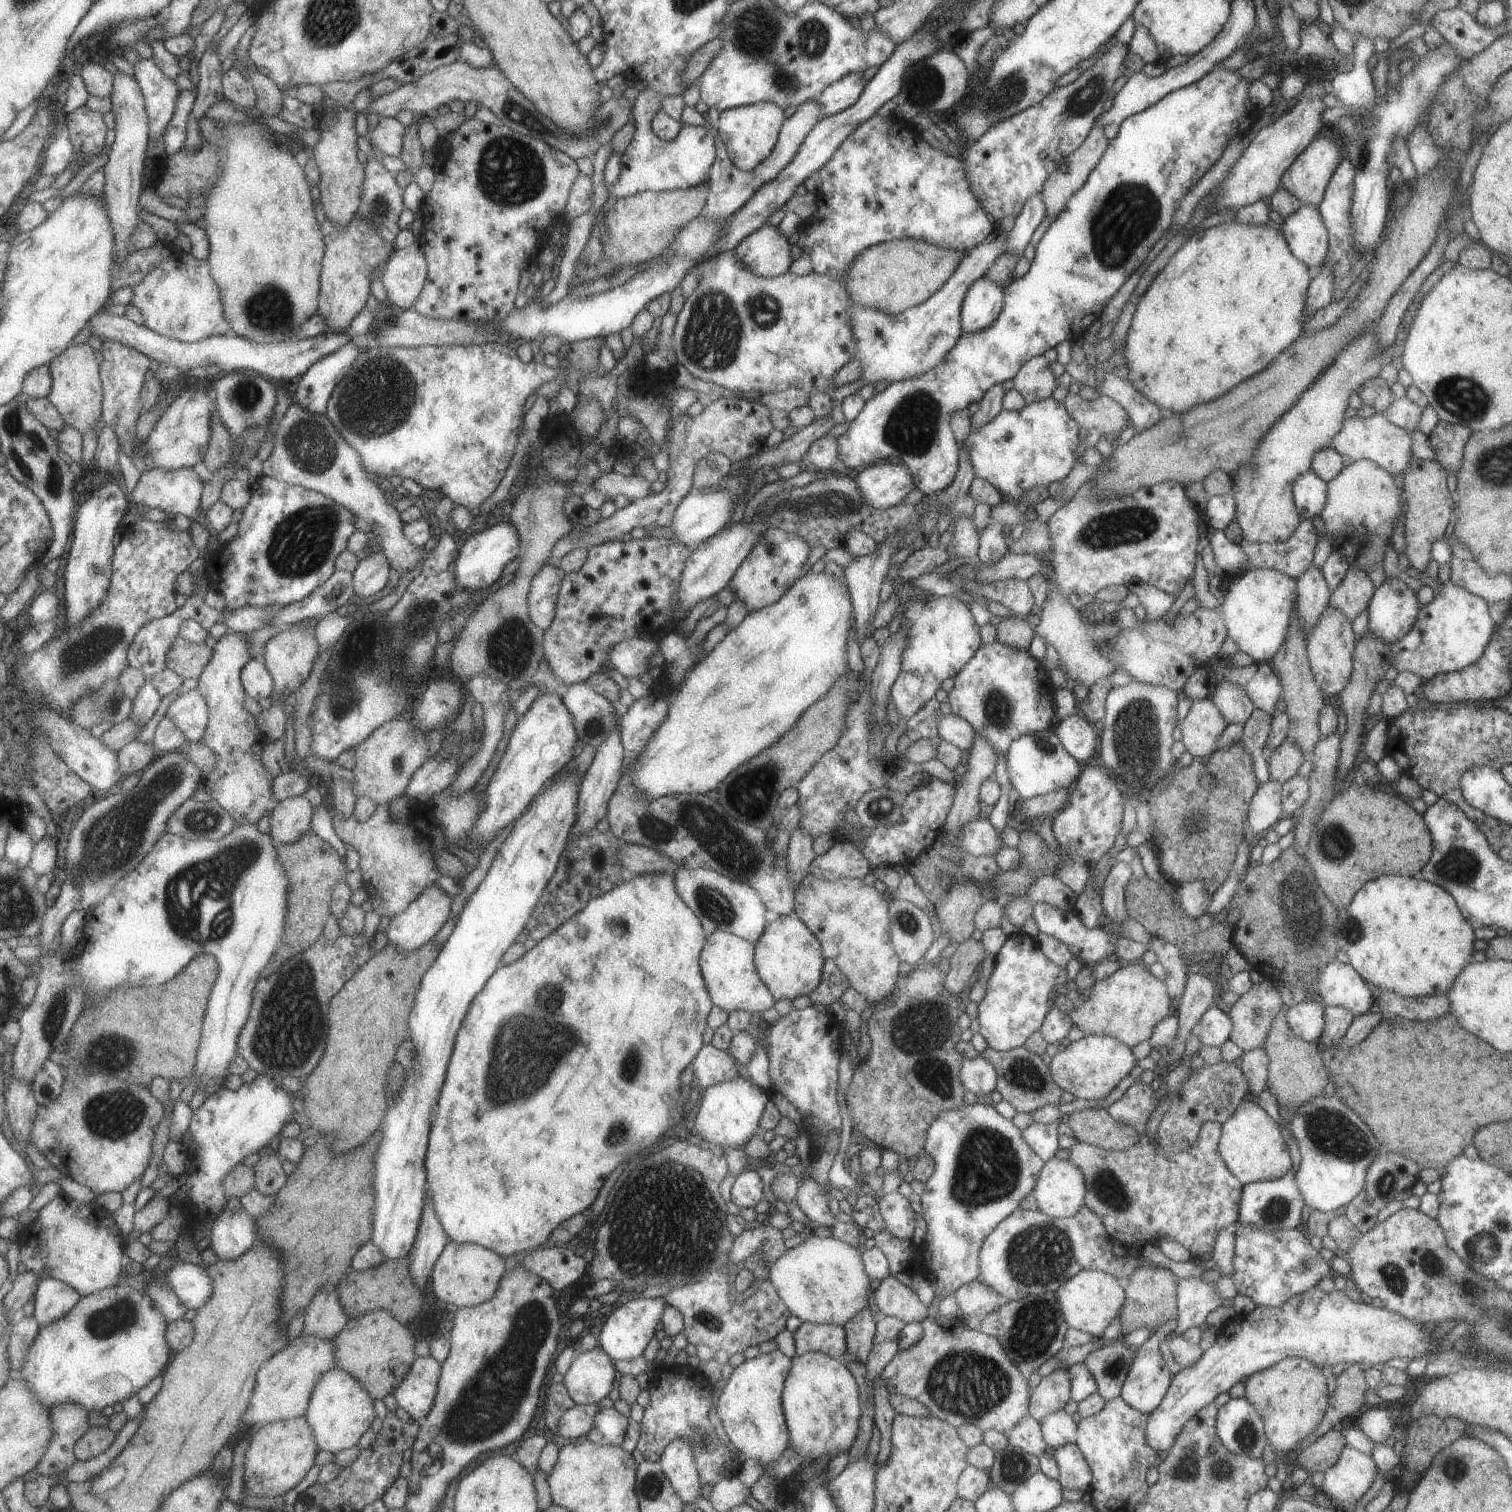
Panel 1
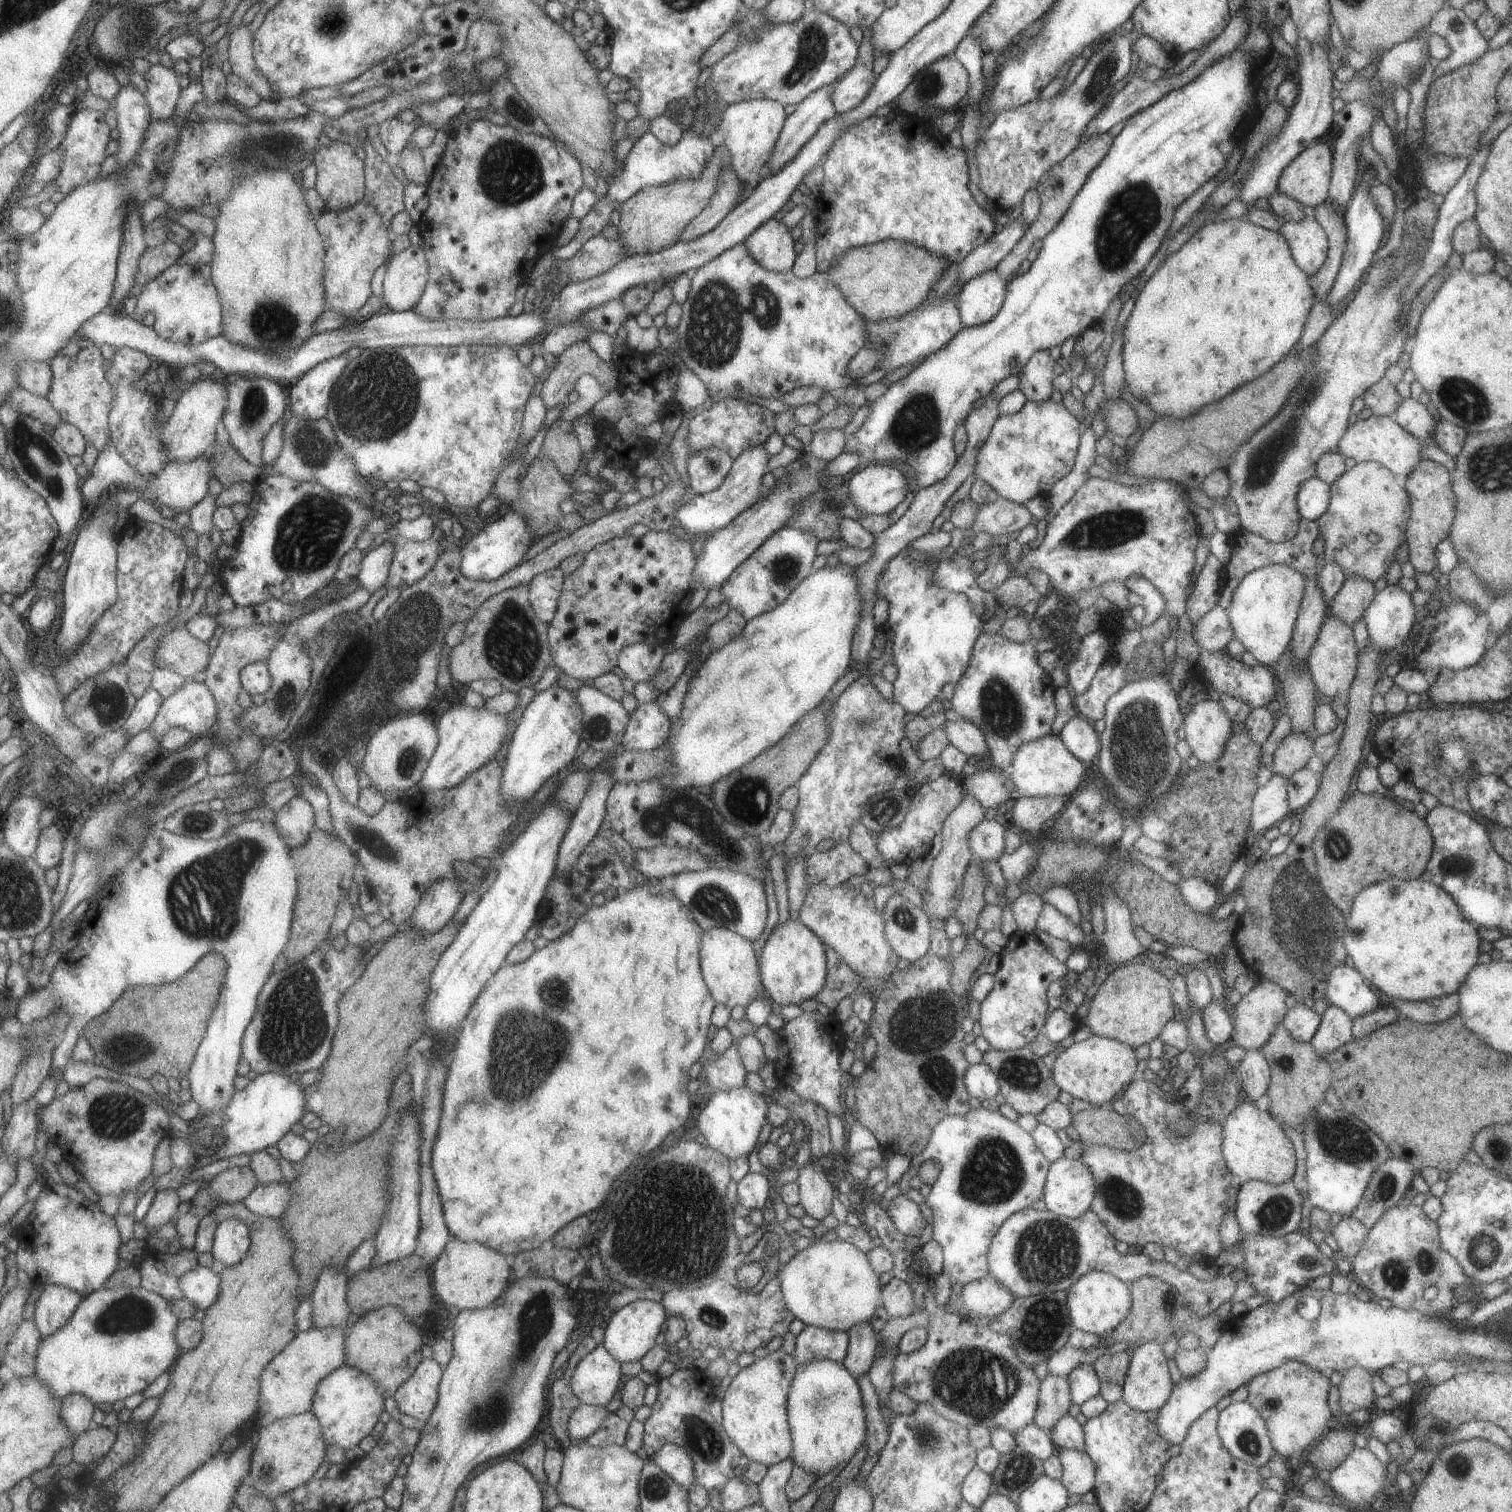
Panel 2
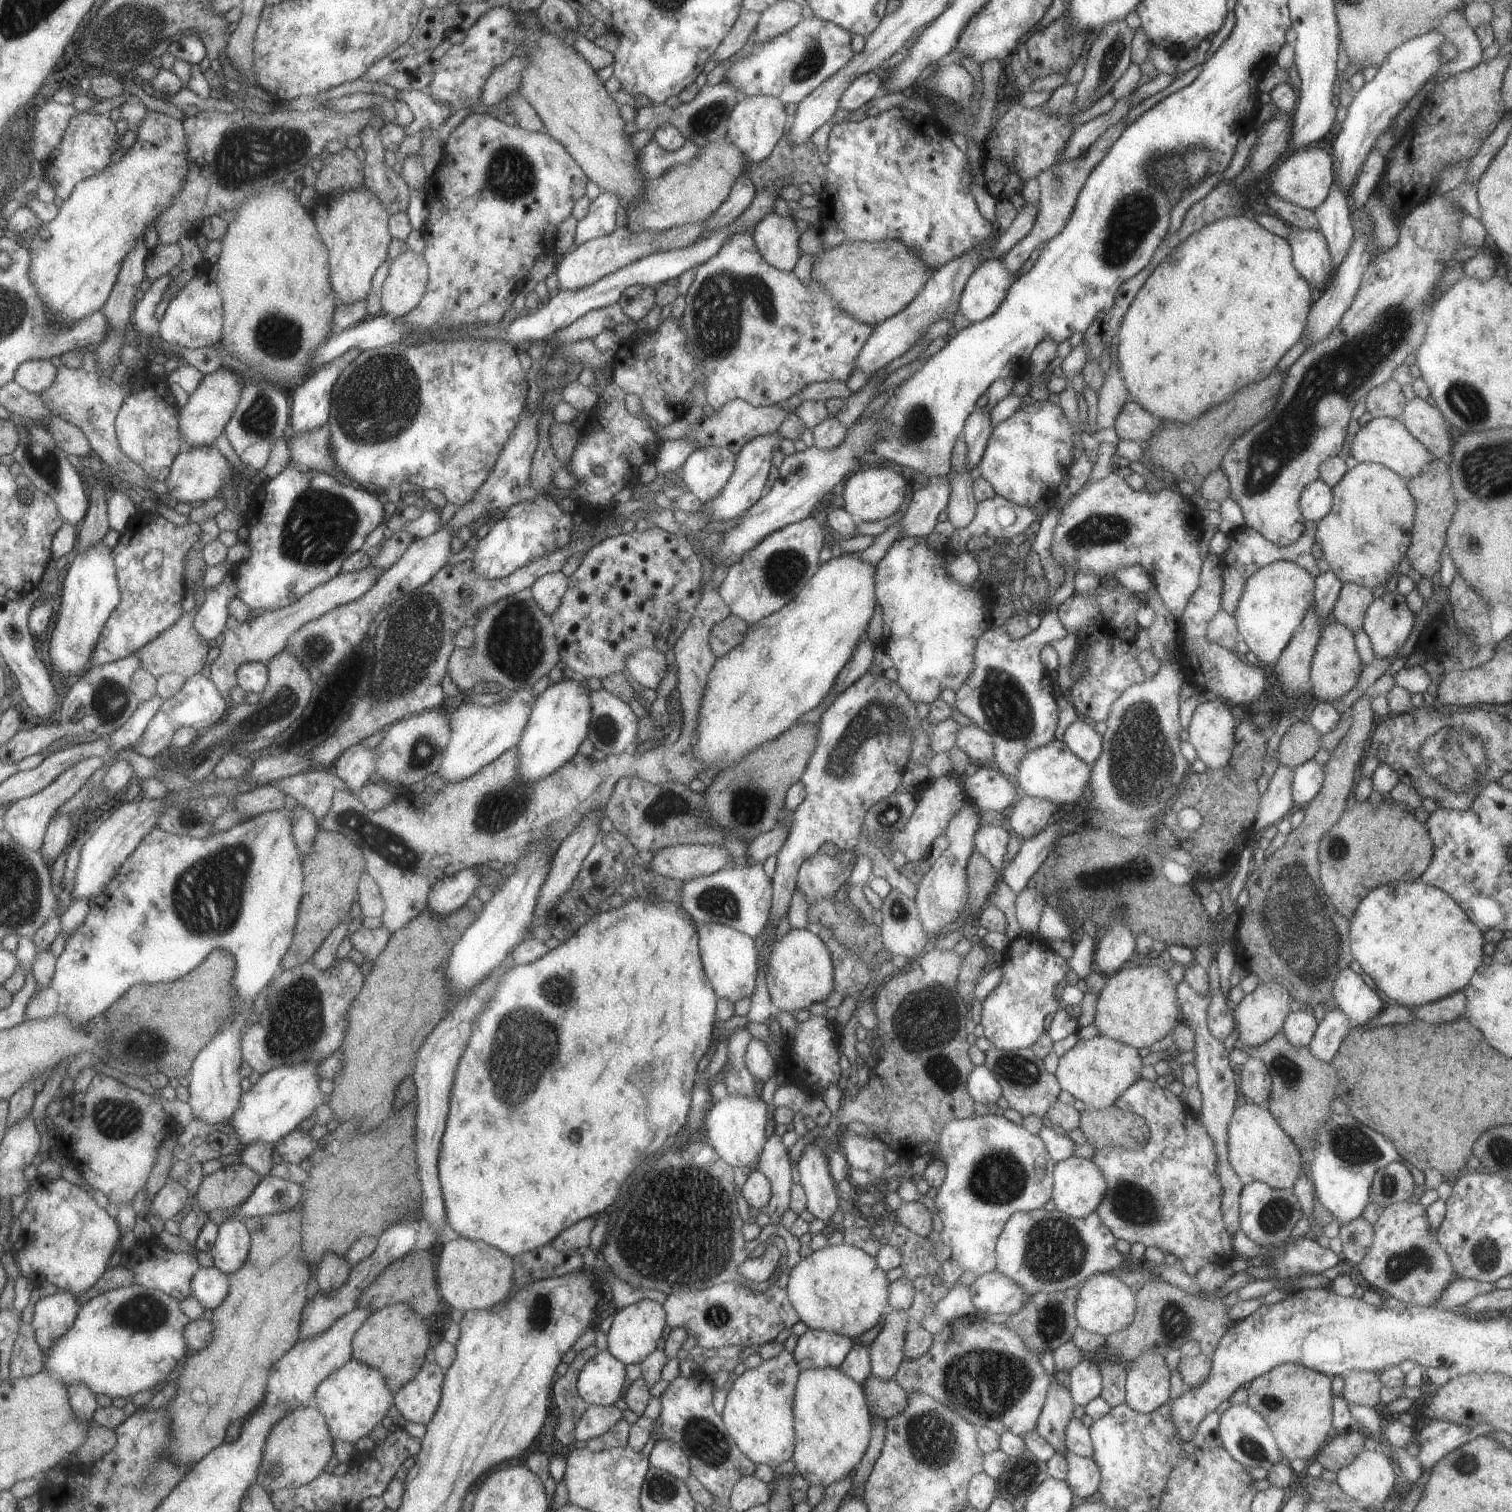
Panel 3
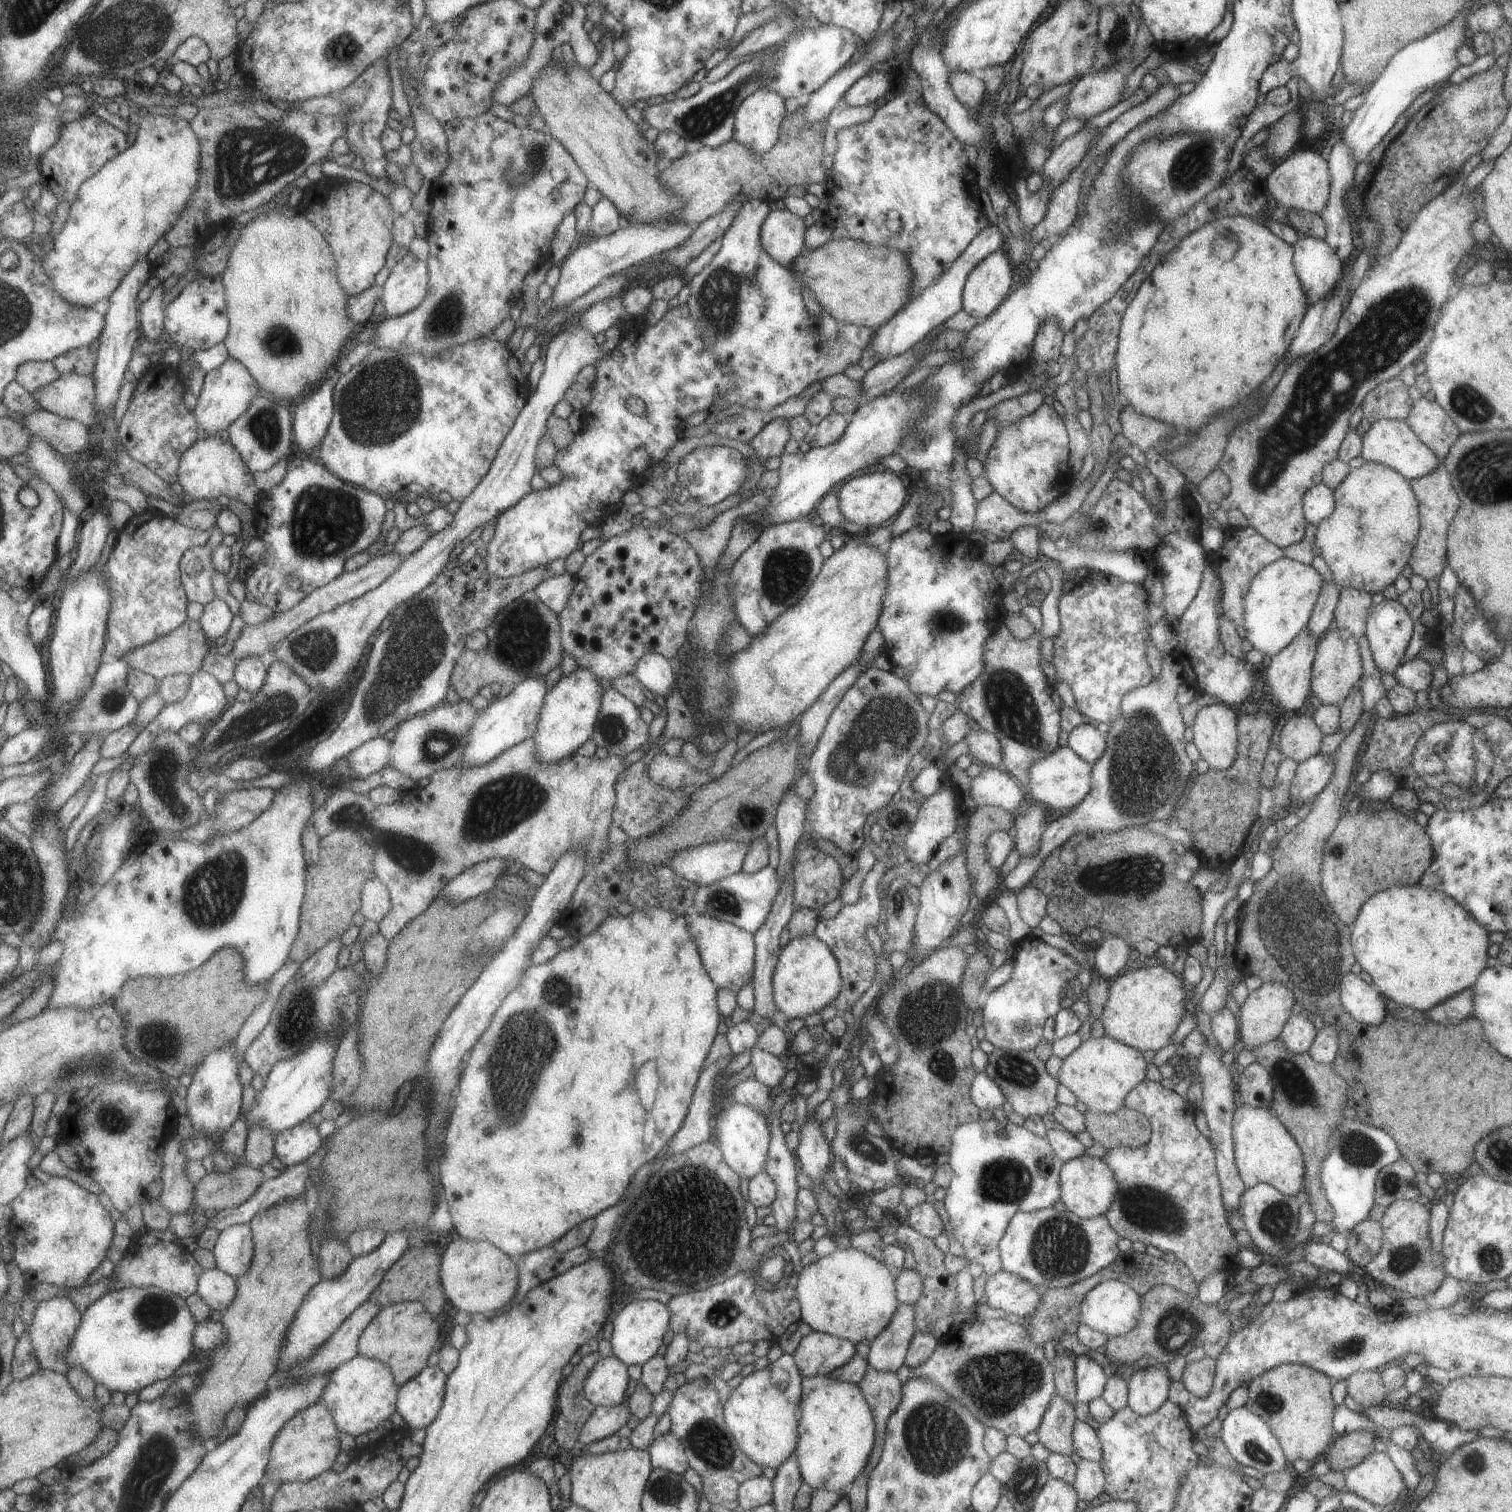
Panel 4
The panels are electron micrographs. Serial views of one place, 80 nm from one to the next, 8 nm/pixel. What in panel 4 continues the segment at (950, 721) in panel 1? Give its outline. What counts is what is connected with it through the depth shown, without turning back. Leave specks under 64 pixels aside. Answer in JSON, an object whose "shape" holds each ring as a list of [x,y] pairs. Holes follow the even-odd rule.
{"shape":[[[969,730],[964,736],[968,746],[967,755],[973,755],[979,762],[1000,769],[1005,768],[999,739],[987,731],[973,732]]]}

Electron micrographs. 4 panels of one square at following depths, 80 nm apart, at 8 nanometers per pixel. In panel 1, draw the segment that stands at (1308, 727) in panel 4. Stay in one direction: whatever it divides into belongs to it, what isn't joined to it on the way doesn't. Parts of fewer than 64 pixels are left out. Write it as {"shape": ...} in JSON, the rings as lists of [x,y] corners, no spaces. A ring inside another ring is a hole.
{"shape":[[[1284,740],[1267,760],[1269,779],[1282,783],[1296,774],[1297,768],[1306,759],[1302,750],[1291,741]]]}

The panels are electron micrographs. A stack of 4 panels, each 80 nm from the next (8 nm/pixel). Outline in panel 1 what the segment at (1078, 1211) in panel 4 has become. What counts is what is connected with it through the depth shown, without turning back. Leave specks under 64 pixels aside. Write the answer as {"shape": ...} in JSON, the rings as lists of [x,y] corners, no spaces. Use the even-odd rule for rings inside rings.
{"shape":[[[1053,1157],[1044,1161],[1030,1194],[1036,1200],[1037,1210],[1048,1217],[1072,1217],[1084,1204],[1087,1185],[1081,1170],[1069,1159]]]}

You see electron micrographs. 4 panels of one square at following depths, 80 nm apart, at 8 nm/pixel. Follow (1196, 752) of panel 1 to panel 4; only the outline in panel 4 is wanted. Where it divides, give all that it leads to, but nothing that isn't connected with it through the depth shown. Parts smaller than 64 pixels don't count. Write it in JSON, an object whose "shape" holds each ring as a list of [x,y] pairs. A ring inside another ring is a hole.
{"shape":[[[1220,703],[1201,707],[1191,727],[1191,742],[1197,747],[1200,758],[1207,762],[1209,769],[1216,771],[1231,766],[1238,743],[1236,715]]]}

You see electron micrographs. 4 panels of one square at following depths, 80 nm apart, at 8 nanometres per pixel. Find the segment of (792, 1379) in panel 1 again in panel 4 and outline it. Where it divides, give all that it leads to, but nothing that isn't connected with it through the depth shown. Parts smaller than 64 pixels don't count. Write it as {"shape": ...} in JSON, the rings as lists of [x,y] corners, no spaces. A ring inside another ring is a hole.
{"shape":[[[826,1375],[802,1377],[797,1442],[794,1450],[800,1475],[812,1489],[834,1490],[841,1494],[863,1470],[875,1440],[870,1406],[858,1385],[834,1381]]]}

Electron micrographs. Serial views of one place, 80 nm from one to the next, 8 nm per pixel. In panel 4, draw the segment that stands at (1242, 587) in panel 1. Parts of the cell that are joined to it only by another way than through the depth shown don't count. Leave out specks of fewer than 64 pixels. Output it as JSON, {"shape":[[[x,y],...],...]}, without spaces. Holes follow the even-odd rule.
{"shape":[[[1281,557],[1262,567],[1250,580],[1242,605],[1246,638],[1252,648],[1270,658],[1285,648],[1308,623],[1322,589],[1321,575],[1311,565]]]}

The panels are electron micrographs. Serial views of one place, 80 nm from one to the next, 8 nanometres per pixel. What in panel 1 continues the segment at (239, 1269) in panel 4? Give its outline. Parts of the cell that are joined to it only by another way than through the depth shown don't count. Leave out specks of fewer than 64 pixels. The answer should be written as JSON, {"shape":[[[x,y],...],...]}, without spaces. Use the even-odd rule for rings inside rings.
{"shape":[[[223,1211],[213,1222],[211,1249],[224,1261],[243,1256],[256,1243],[255,1218],[247,1211]]]}

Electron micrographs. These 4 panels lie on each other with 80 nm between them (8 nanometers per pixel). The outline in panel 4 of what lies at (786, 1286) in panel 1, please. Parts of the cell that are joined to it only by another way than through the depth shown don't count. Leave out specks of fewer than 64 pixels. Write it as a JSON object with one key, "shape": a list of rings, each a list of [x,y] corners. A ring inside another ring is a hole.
{"shape":[[[853,1247],[835,1249],[825,1257],[802,1268],[800,1273],[793,1274],[793,1290],[800,1306],[800,1321],[810,1326],[813,1331],[830,1334],[831,1336],[848,1340],[854,1345],[857,1342],[869,1344],[887,1325],[891,1315],[899,1304],[896,1297],[894,1275],[883,1262],[875,1260],[868,1254]]]}

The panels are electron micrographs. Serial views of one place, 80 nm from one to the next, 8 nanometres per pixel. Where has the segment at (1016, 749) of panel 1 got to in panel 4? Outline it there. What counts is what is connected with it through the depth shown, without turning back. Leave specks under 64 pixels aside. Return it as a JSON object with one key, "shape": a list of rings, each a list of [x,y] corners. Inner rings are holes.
{"shape":[[[1058,746],[1043,758],[1032,762],[1028,770],[1028,798],[1053,810],[1070,810],[1089,792],[1092,764],[1083,760],[1073,749]]]}

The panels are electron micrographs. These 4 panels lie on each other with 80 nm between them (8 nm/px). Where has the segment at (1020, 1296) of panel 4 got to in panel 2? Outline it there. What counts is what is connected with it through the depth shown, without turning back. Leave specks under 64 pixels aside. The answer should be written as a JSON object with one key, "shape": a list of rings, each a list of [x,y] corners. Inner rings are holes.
{"shape":[[[987,1274],[981,1279],[975,1279],[965,1283],[960,1290],[963,1299],[963,1306],[969,1310],[969,1316],[980,1320],[983,1317],[1000,1315],[1005,1309],[1011,1306],[1012,1300],[1015,1298],[995,1277]]]}

